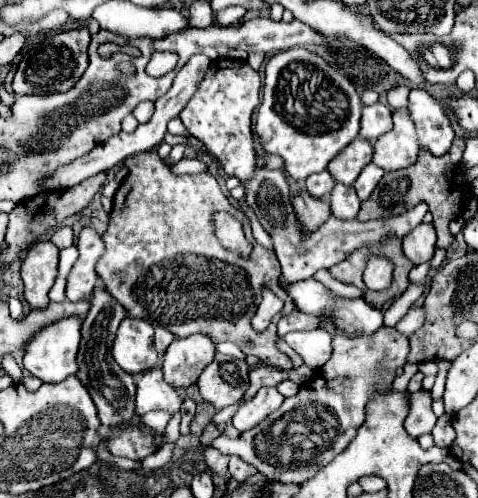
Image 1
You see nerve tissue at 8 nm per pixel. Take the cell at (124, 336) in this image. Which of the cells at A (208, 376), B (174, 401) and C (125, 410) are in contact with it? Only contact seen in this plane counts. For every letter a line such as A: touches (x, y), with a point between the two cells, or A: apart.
A: apart
B: touches (145, 371)
C: touches (112, 353)

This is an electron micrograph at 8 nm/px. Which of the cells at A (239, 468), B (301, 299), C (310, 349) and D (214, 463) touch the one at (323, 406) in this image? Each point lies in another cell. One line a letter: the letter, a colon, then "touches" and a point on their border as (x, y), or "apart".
A: touches (244, 461)
B: touches (360, 335)
C: touches (330, 356)
D: touches (220, 451)

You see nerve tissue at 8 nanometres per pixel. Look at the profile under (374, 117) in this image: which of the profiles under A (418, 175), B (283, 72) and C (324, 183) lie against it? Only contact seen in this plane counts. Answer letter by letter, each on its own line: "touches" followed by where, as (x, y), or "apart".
A: apart
B: touches (359, 120)
C: apart

